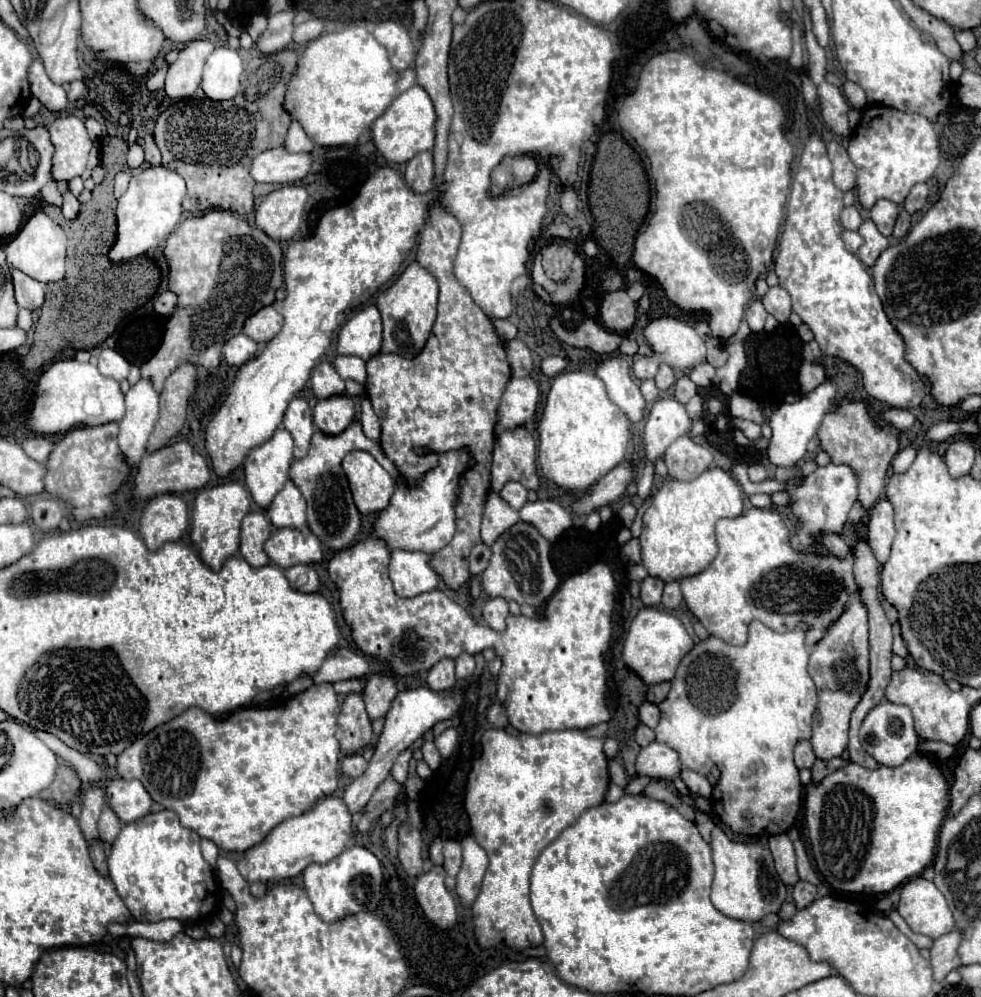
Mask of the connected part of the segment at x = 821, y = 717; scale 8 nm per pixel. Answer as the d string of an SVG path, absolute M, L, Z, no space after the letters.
M856 594L850 596L842 616L826 630L824 638L812 648L808 670L818 688L818 698L820 698L812 724L814 732L810 742L820 760L830 760L846 750L850 714L858 706L870 680L868 618L866 618L866 608Z

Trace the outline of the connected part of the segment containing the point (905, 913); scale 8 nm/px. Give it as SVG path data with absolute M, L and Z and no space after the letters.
M922 876L906 882L898 912L908 922L912 932L924 934L932 940L954 930L954 918L942 892Z

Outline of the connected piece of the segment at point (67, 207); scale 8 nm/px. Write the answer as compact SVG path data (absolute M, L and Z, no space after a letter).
M58 184L58 188L60 188L60 190L62 190L62 194L64 194L63 205L61 206L64 217L67 219L76 218L80 202L70 194L70 190L68 190L68 186L66 186L66 184Z

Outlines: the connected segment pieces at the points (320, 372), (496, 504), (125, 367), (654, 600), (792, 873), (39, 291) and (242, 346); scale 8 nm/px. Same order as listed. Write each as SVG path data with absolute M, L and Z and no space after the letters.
M320 362L312 372L312 390L318 398L334 396L344 390L344 380L338 376L334 366L330 362Z
M490 492L484 508L484 520L482 520L482 540L486 546L492 546L494 540L506 532L510 526L514 526L520 520L518 510L510 508L498 492Z
M106 348L98 356L98 370L102 372L102 376L108 376L108 378L114 378L120 382L128 376L130 364L116 350Z
M648 576L648 578L642 582L640 598L642 598L642 602L644 602L646 606L658 606L660 600L662 600L662 592L664 592L664 580Z
M776 834L770 836L770 852L774 856L776 872L782 878L784 884L796 884L798 872L796 872L796 856L794 856L794 846L786 834Z
M12 270L12 280L14 280L14 294L16 294L18 306L26 308L34 314L44 304L46 284L42 284L18 270Z
M238 334L224 344L224 360L230 366L240 366L248 362L250 358L256 356L256 352L258 352L258 344L250 340L250 336L246 334Z

